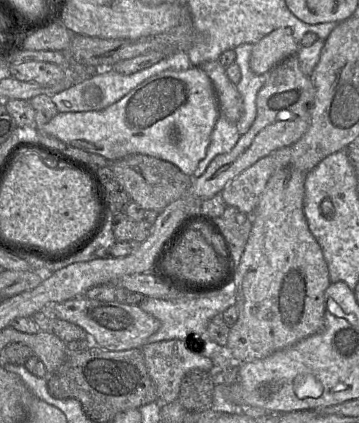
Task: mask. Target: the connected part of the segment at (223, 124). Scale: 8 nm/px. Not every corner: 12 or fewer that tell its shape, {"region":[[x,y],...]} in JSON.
{"region":[[223,114],[215,124],[206,156],[193,178],[200,177],[219,154],[240,138],[237,123]]}

